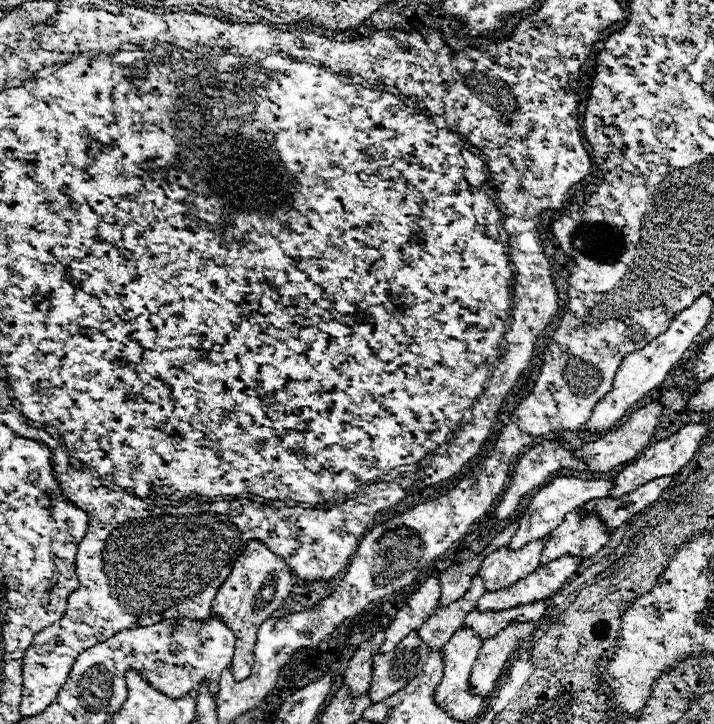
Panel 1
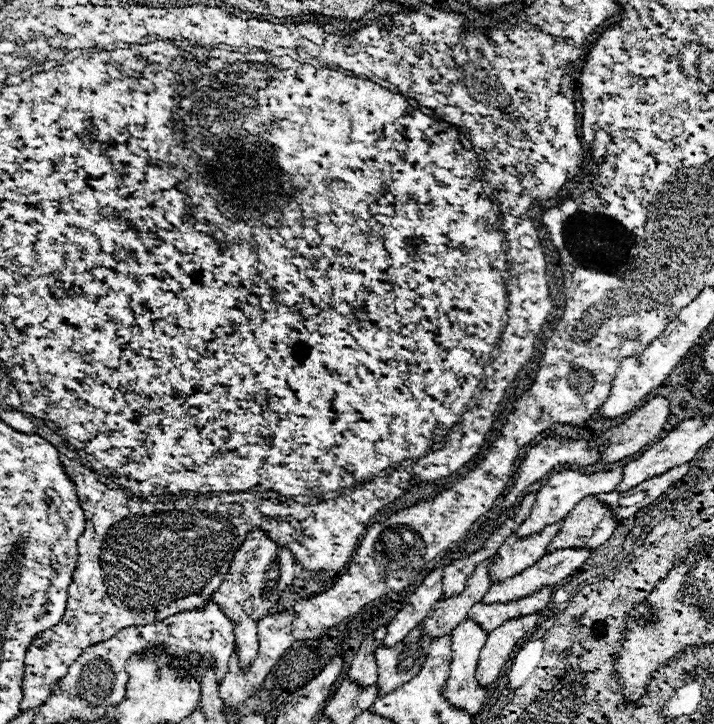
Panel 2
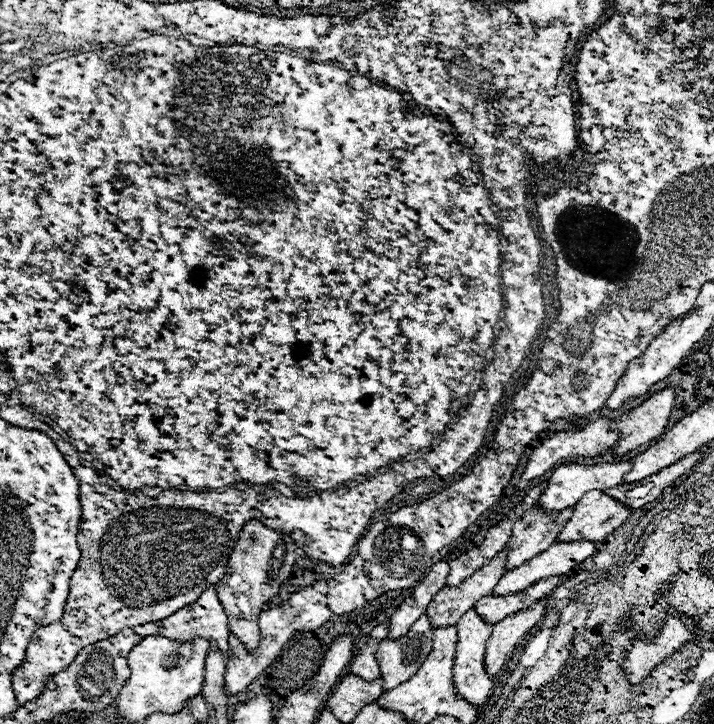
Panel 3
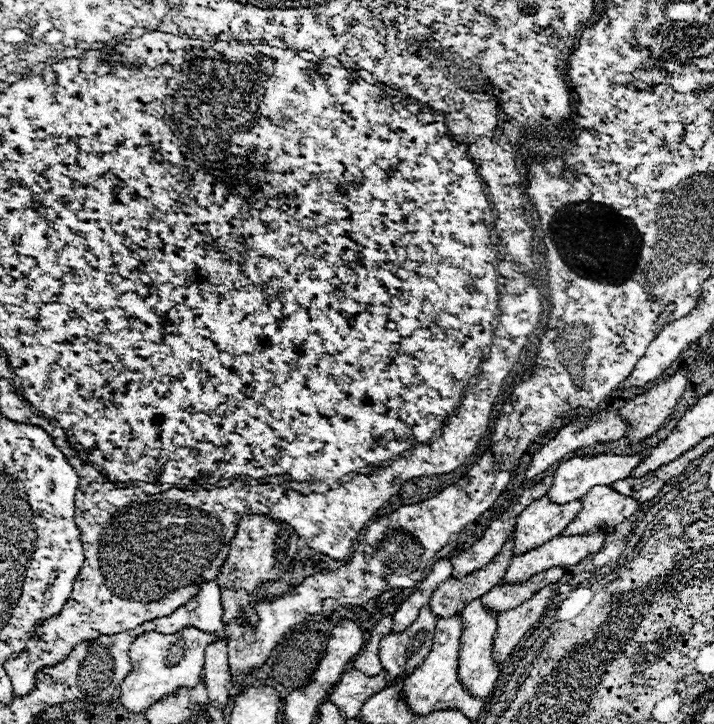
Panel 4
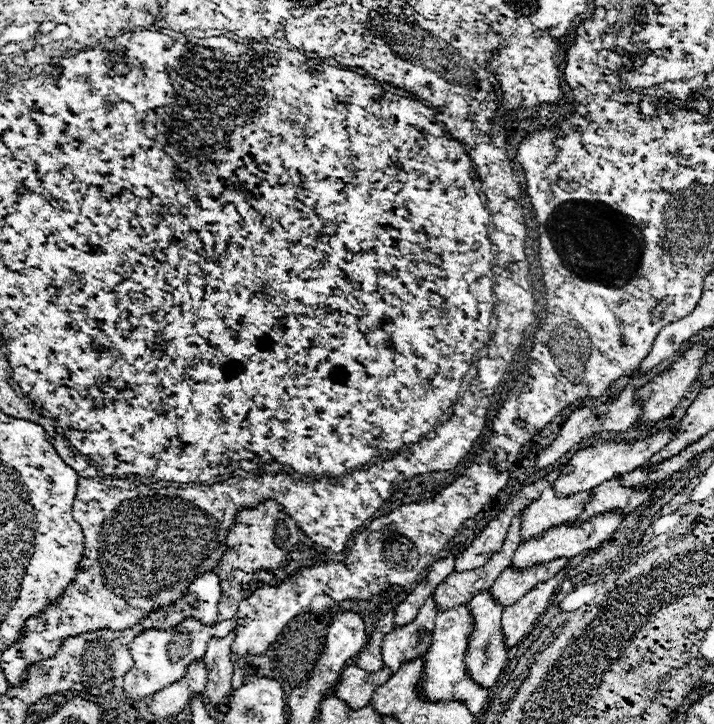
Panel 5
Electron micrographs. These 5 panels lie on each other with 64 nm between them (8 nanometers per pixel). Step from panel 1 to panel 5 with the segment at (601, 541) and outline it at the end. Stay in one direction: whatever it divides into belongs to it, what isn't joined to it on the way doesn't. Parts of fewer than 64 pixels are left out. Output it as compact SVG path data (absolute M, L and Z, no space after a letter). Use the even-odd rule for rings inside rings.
M614 476L614 480L602 482L598 488L592 488L592 500L586 504L582 516L578 516L578 522L608 512L612 508L622 508L624 512L632 512L642 502L646 502L652 496L652 488L626 488L620 484L620 476Z

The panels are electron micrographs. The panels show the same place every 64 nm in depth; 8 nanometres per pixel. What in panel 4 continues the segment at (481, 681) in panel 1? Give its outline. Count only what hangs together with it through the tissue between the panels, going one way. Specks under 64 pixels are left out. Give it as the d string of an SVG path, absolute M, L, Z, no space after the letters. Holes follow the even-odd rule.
M550 584L550 588L540 588L530 600L498 616L498 632L494 636L494 658L496 660L500 662L506 660L510 652L526 636L526 632L540 620L542 612L546 610L550 602L552 592L554 592L554 584Z

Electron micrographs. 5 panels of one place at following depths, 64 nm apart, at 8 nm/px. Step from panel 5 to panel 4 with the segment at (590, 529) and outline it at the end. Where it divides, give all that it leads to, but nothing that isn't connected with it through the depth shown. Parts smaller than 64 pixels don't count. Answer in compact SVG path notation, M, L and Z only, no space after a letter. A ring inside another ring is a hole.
M598 530L594 534L582 534L582 536L564 536L558 534L554 540L548 540L548 544L542 544L538 548L532 548L530 552L524 552L522 556L514 556L510 568L506 570L504 580L516 582L516 580L528 580L530 576L544 572L552 566L572 566L578 564L588 554L596 554L602 548L602 542L606 540L610 532Z

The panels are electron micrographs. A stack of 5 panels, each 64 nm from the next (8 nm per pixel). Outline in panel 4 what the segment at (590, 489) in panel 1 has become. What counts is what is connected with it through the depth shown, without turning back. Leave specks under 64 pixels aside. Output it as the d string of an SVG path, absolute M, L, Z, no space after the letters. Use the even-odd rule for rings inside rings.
M604 452L596 456L574 456L568 462L562 462L558 470L554 472L554 482L552 488L548 490L552 502L566 504L570 500L582 498L592 486L602 486L602 484L614 484L616 480L624 480L630 476L630 472L642 462L642 454L614 454L614 452ZM554 492L554 494L552 494Z

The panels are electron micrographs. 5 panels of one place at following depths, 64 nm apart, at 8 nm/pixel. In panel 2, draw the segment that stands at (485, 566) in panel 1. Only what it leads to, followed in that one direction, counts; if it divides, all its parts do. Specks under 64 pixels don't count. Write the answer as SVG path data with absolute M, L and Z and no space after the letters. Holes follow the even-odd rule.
M562 520L558 524L546 526L540 534L526 536L522 540L518 540L518 536L512 534L506 540L506 544L502 544L502 548L496 552L498 562L490 568L490 576L494 584L504 578L512 578L520 574L524 568L530 568L536 560L540 560L546 554L550 540L554 540L554 536L558 534L560 526Z

